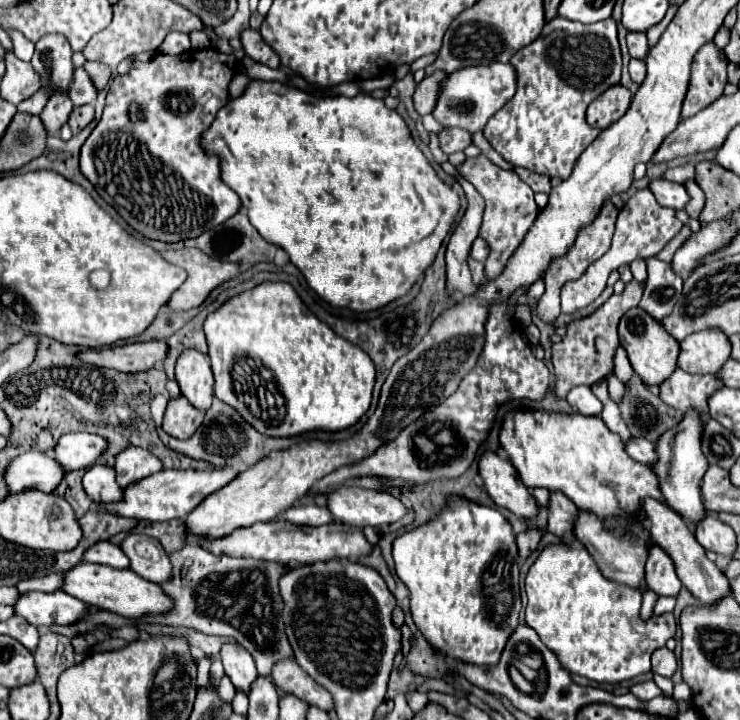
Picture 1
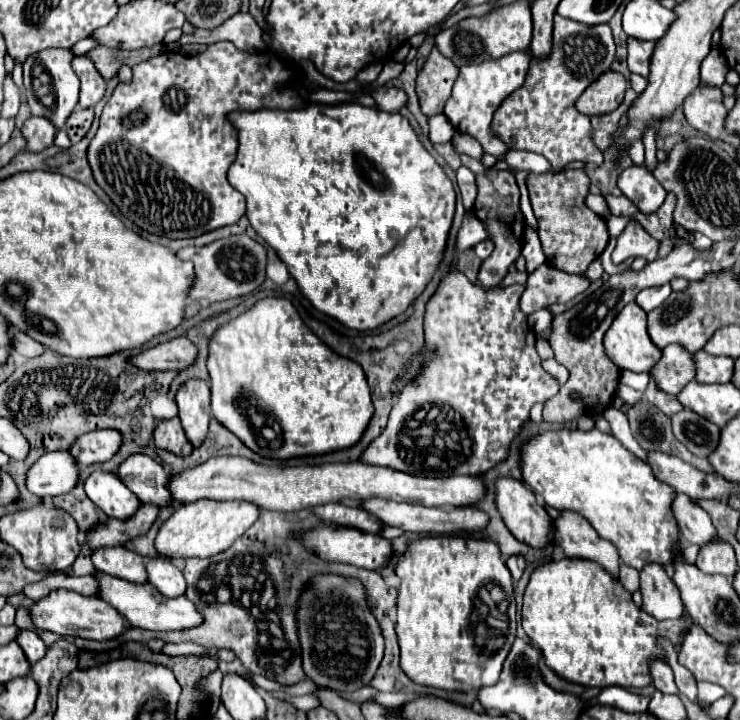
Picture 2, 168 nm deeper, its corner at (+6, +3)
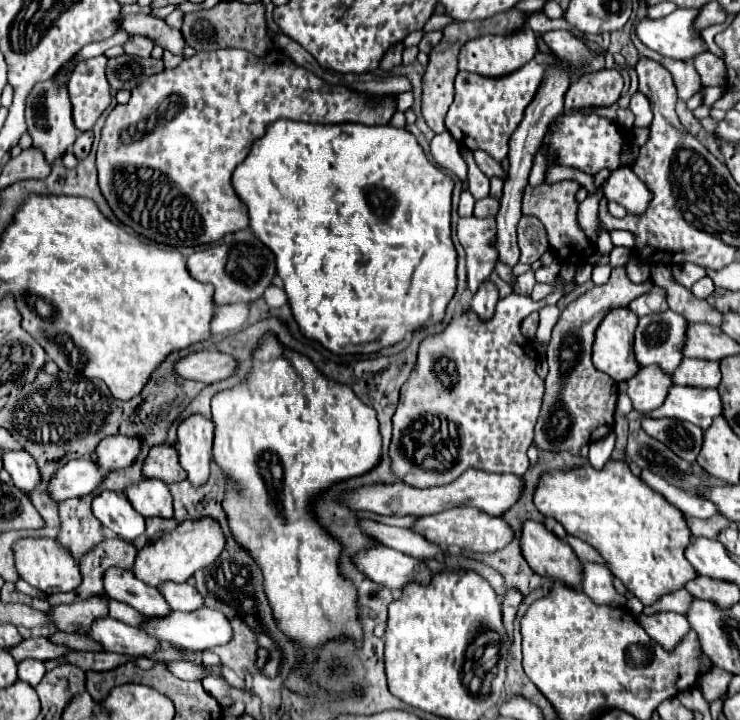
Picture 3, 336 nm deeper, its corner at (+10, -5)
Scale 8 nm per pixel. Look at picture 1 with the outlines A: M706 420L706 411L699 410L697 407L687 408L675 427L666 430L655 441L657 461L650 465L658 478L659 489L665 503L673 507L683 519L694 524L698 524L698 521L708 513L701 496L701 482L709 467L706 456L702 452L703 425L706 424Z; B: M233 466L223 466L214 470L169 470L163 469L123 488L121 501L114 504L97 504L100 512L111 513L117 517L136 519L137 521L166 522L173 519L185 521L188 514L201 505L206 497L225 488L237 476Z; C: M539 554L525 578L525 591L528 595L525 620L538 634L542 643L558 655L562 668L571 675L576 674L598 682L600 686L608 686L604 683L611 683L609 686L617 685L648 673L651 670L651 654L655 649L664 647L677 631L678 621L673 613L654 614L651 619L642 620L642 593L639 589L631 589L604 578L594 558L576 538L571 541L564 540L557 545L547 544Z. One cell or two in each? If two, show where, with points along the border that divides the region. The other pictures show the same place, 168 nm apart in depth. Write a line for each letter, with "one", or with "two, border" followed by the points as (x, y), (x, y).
A: one
B: one
C: one

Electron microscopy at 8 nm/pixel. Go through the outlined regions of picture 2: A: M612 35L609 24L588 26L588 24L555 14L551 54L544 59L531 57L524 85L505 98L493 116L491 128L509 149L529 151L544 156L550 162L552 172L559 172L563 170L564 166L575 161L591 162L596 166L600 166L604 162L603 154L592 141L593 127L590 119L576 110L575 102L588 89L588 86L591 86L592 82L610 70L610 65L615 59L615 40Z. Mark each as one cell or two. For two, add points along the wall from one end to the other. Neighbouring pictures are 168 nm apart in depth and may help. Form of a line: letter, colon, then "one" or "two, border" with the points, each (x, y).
A: one

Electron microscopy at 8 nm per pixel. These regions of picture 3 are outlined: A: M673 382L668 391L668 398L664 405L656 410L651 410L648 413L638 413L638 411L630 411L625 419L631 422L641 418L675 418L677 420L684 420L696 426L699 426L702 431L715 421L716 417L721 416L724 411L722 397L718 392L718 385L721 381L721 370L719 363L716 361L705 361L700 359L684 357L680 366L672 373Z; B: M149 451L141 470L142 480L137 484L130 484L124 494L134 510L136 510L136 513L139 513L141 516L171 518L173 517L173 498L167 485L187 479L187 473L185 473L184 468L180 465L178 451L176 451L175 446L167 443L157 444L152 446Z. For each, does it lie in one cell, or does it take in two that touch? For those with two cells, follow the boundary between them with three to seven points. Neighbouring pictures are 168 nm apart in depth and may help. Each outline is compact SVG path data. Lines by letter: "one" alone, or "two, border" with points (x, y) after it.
A: two, border (675, 385), (693, 385), (701, 388), (715, 387), (717, 389)
B: two, border (143, 478), (157, 477), (166, 485)

